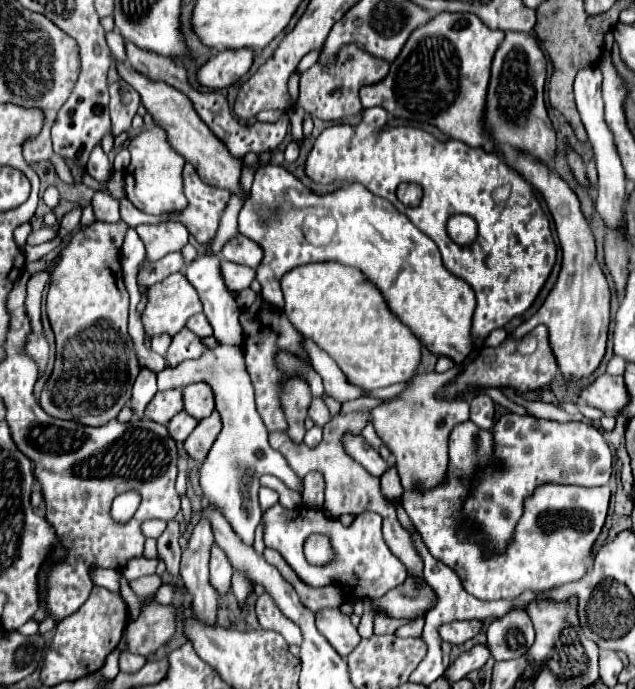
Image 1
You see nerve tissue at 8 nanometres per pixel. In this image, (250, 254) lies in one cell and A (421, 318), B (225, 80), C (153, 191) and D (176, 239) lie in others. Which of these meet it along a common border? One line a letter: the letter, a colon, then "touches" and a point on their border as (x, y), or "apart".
A: touches (255, 243)
B: apart
C: apart
D: apart

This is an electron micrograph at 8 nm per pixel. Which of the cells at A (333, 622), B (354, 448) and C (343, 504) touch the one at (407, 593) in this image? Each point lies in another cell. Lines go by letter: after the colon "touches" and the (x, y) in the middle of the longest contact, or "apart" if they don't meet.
A: touches (358, 633)
B: apart
C: touches (415, 580)

